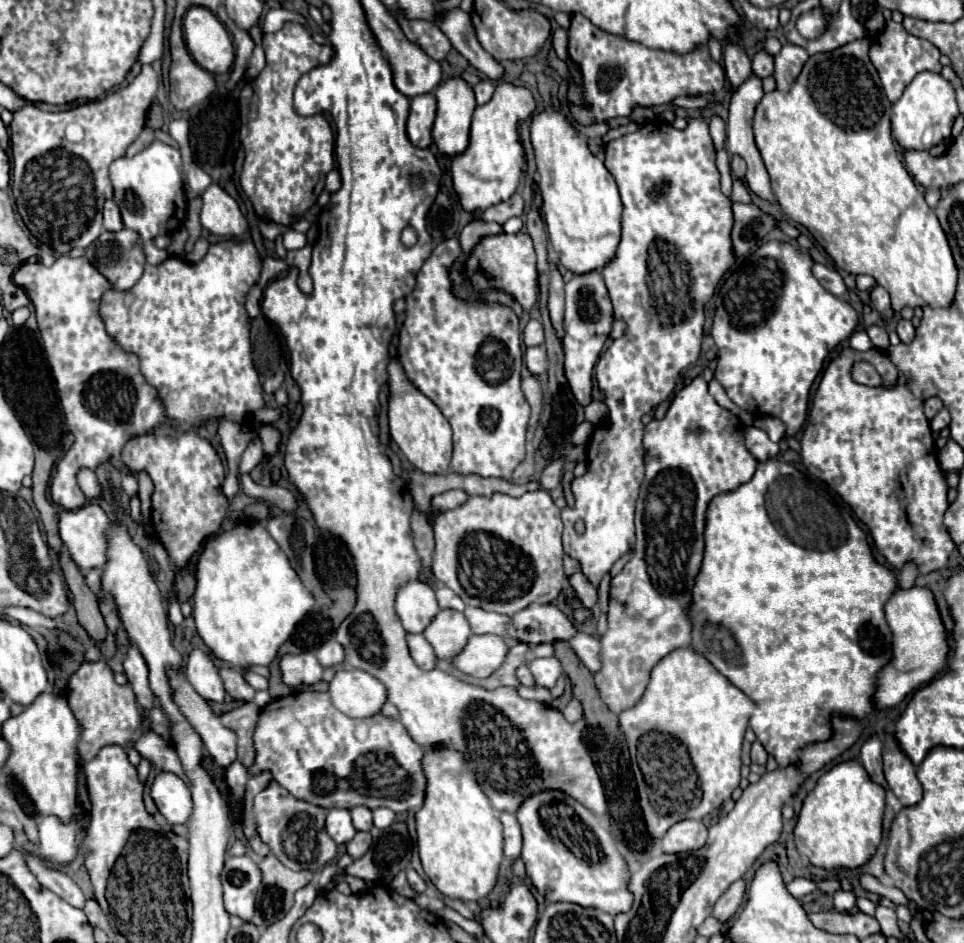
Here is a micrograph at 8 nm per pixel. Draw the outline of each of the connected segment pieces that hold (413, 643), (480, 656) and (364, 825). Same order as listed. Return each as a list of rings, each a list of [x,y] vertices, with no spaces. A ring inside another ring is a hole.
[[[407,634],[407,644],[409,644],[409,652],[415,660],[415,664],[423,670],[431,670],[435,668],[435,656],[433,656],[433,646],[425,640],[423,634]]]
[[[483,634],[483,636],[471,636],[465,648],[453,656],[451,664],[475,678],[487,678],[498,670],[503,664],[508,652],[503,638],[493,636],[493,634]]]
[[[365,806],[351,808],[351,816],[353,816],[353,824],[357,830],[371,830],[373,828],[373,816],[371,816],[369,808],[365,808]]]

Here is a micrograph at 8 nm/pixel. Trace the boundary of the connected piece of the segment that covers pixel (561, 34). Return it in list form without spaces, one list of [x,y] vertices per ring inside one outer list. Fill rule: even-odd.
[[[559,28],[555,34],[553,34],[553,48],[555,48],[555,54],[561,58],[561,60],[567,60],[567,34],[563,28]]]

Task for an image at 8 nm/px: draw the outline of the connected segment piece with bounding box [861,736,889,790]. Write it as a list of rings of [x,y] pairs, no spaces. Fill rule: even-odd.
[[[873,736],[873,738],[867,740],[867,742],[863,744],[863,748],[861,748],[861,764],[863,764],[863,768],[865,768],[867,774],[869,774],[869,778],[871,778],[875,784],[879,784],[879,786],[883,786],[885,790],[889,790],[887,780],[885,780],[885,776],[883,776],[881,754],[883,754],[883,742],[881,742],[879,736]]]

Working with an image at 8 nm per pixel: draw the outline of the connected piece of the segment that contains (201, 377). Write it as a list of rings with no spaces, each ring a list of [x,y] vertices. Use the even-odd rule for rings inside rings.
[[[225,240],[225,242],[219,242],[219,244],[213,244],[209,246],[205,258],[201,262],[185,262],[181,258],[173,258],[169,256],[167,260],[163,260],[161,264],[157,266],[151,266],[147,264],[145,266],[145,272],[141,276],[141,280],[127,292],[107,292],[101,300],[101,316],[103,316],[103,322],[107,326],[107,332],[109,336],[113,336],[119,346],[127,352],[133,352],[139,356],[139,362],[141,362],[141,372],[145,376],[145,380],[157,388],[163,404],[165,404],[165,410],[169,414],[169,418],[173,420],[173,424],[177,426],[179,422],[187,422],[191,426],[207,420],[207,418],[219,418],[219,416],[225,416],[229,420],[245,420],[247,416],[251,416],[257,408],[263,408],[263,396],[261,396],[261,384],[259,384],[259,376],[257,376],[257,370],[253,366],[253,358],[251,358],[251,340],[249,340],[249,316],[247,316],[247,310],[245,310],[245,298],[251,290],[251,286],[259,280],[259,272],[261,272],[261,258],[253,246],[251,240]]]

